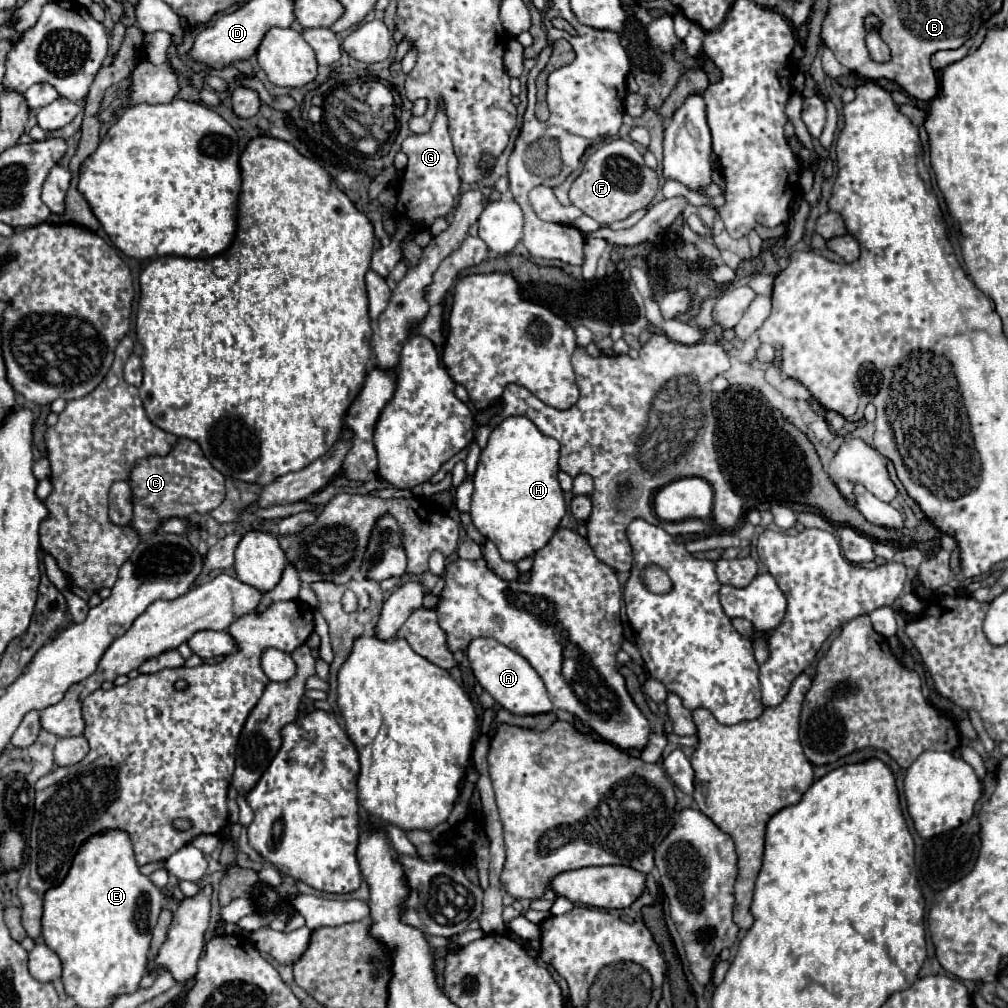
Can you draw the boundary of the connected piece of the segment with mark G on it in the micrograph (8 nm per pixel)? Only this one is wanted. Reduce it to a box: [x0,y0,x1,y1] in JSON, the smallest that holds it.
[397,113,461,229]

